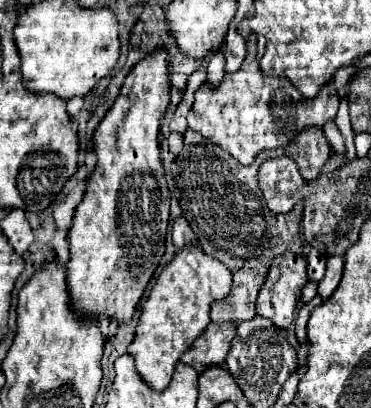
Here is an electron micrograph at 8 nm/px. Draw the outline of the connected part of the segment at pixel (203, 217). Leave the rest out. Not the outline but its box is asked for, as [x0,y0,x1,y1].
[174,126,330,320]

